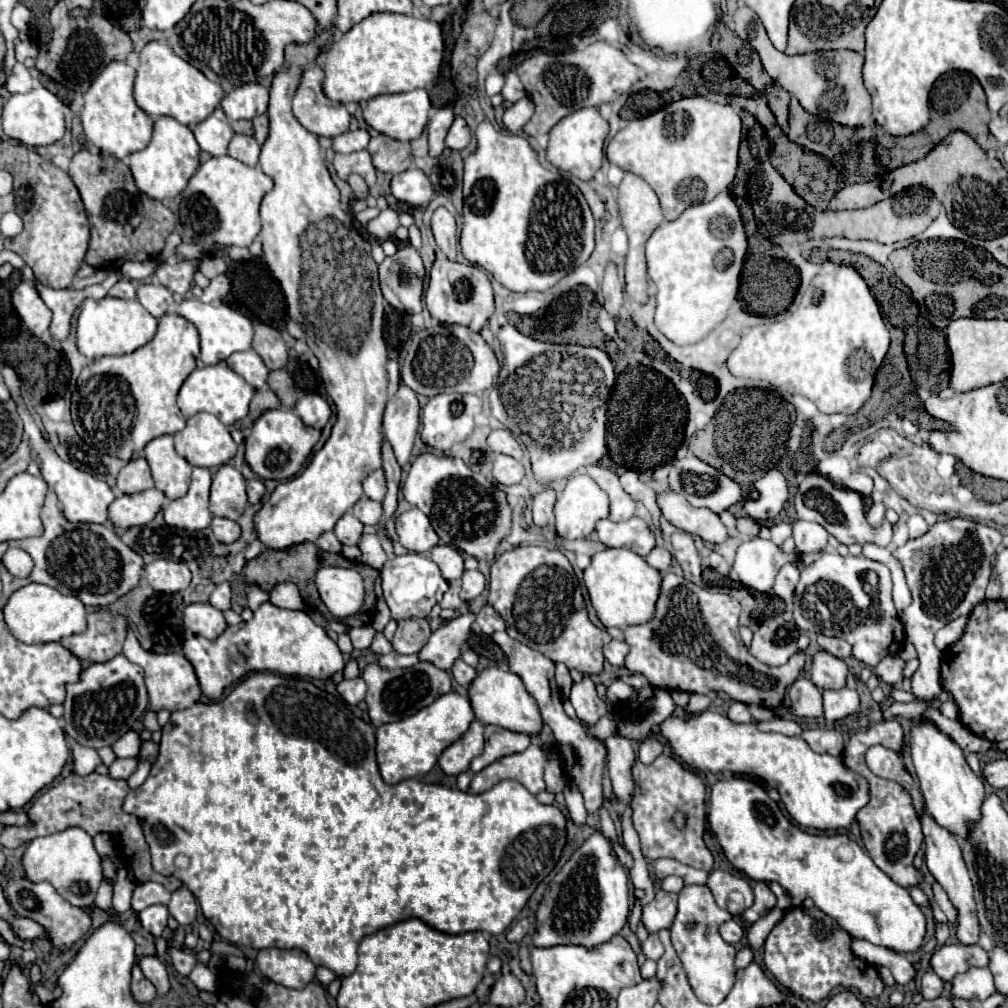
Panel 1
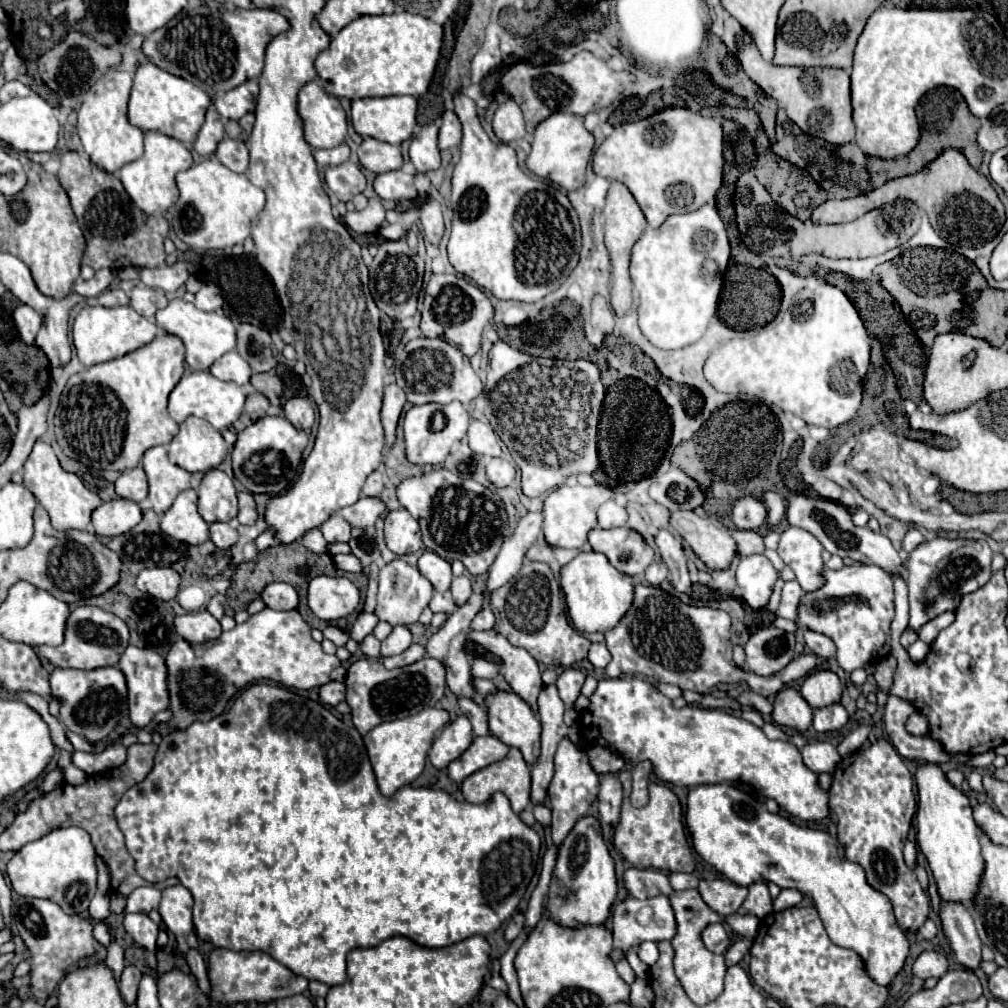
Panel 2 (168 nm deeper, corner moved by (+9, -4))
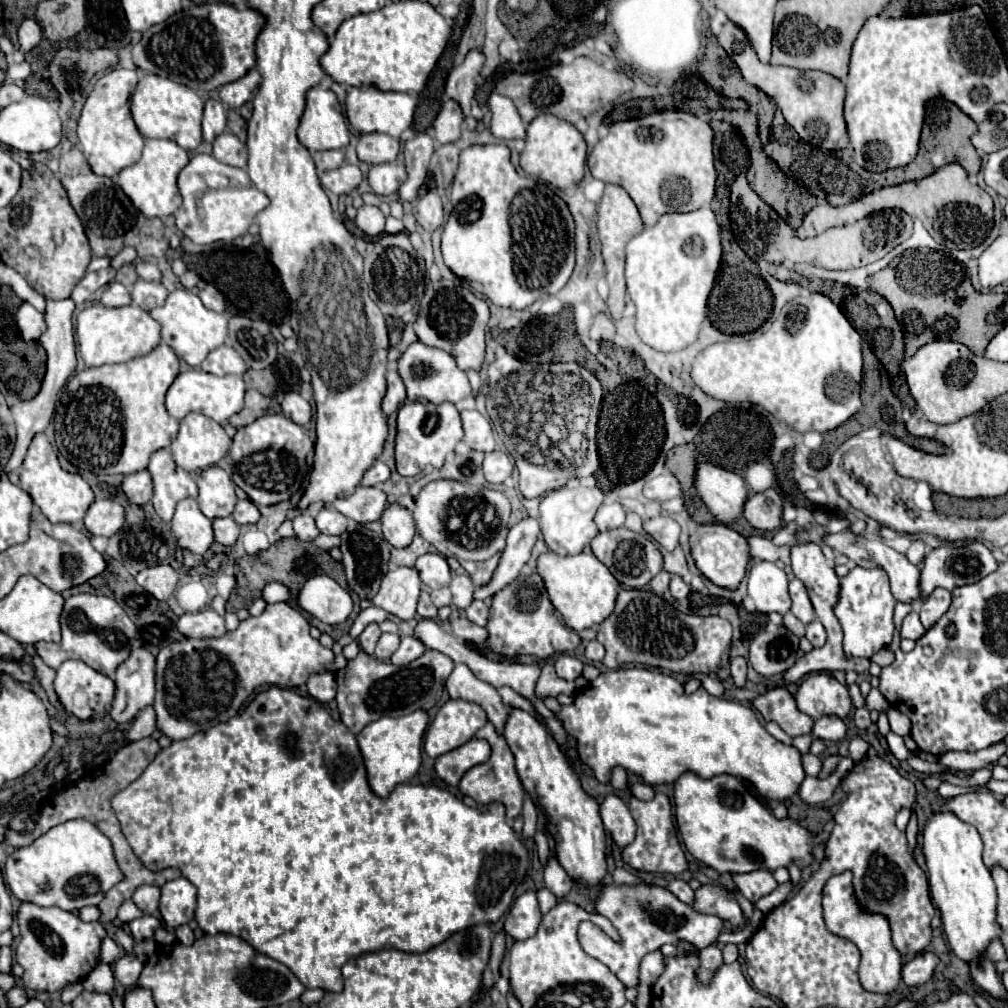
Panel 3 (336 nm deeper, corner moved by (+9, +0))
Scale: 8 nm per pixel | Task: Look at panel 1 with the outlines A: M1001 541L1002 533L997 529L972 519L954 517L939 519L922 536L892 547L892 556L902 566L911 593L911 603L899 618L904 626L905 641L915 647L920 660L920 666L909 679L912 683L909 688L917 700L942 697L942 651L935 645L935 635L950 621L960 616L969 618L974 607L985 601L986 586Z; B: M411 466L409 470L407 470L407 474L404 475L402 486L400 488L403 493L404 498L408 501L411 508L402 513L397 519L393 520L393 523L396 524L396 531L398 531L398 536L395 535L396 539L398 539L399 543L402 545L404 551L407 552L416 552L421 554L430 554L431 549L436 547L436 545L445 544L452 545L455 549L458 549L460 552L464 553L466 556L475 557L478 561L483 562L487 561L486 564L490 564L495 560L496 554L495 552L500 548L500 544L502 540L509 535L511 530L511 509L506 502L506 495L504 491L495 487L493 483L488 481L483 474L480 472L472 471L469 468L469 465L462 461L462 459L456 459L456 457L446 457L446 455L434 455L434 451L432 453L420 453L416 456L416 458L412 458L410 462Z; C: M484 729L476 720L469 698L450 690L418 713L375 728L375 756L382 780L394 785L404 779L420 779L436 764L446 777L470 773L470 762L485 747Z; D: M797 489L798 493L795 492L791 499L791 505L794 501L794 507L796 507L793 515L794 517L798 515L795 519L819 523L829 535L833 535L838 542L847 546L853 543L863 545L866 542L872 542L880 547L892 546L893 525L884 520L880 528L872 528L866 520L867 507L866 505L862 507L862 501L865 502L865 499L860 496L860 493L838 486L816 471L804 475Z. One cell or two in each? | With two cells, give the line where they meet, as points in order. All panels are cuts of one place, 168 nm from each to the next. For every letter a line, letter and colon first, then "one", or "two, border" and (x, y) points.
A: one
B: two, border (411, 507), (416, 506), (427, 516), (440, 542)
C: two, border (475, 720), (461, 737), (450, 744), (439, 755), (437, 763)
D: one

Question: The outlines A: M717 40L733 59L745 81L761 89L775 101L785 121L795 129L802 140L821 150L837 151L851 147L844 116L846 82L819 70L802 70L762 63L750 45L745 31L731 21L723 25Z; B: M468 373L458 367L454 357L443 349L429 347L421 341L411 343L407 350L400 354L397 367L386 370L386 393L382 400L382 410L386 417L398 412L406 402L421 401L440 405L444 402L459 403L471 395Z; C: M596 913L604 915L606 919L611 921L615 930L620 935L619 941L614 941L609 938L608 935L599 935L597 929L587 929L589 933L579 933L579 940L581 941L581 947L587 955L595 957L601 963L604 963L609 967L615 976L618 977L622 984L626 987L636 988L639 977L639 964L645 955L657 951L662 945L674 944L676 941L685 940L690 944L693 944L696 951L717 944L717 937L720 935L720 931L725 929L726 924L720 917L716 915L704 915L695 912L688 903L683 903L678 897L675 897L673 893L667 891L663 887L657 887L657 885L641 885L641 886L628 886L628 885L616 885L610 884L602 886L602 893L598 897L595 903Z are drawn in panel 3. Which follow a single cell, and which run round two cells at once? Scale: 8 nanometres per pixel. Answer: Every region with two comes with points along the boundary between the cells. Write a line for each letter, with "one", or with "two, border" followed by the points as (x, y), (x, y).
A: one
B: two, border (396, 368), (404, 385), (408, 400)
C: one

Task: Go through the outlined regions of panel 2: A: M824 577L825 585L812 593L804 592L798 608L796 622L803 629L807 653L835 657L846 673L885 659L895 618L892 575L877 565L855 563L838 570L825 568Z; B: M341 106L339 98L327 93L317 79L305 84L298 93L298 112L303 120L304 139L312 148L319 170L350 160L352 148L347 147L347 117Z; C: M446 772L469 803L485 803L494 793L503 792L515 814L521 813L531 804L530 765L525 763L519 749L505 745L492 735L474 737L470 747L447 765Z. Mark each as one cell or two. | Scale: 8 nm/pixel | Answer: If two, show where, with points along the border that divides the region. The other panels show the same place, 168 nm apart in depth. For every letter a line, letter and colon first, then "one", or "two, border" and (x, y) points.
A: two, border (803, 629), (805, 627), (810, 628), (826, 635), (834, 645), (835, 656)
B: two, border (346, 141), (344, 140), (330, 148), (312, 150)
C: two, border (510, 747), (502, 758), (475, 770), (459, 786)

